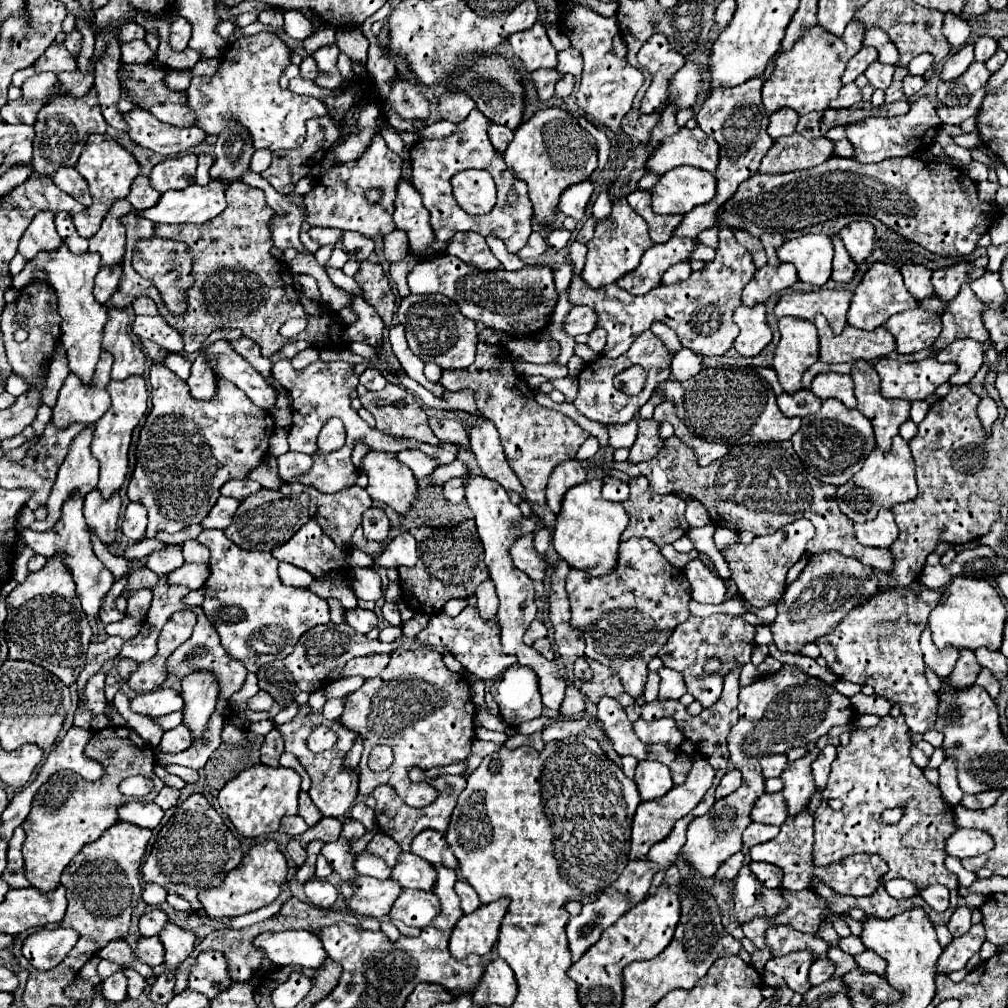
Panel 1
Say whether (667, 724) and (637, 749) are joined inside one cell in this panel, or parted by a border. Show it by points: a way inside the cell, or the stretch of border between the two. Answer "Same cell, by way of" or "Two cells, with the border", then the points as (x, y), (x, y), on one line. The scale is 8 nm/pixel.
Two cells, with the border (634, 722), (635, 733), (644, 744), (665, 744), (669, 749), (672, 750), (680, 748)

